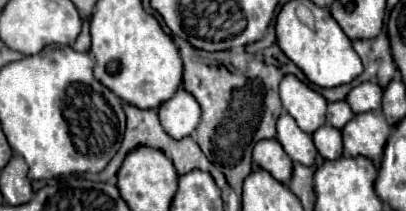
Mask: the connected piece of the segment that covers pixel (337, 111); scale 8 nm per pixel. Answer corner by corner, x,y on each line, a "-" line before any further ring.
346,101
328,103
328,123
332,127
342,129
352,117
354,117
354,113
352,113
352,109
350,109
350,105

